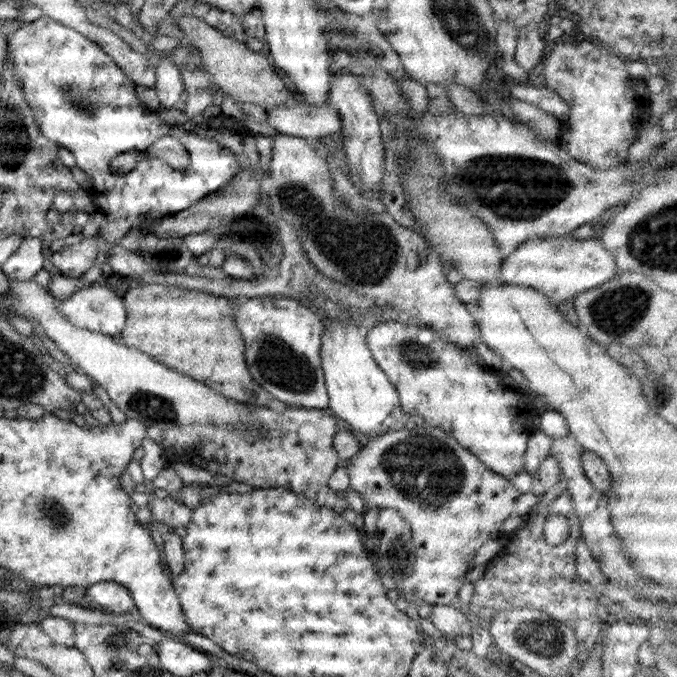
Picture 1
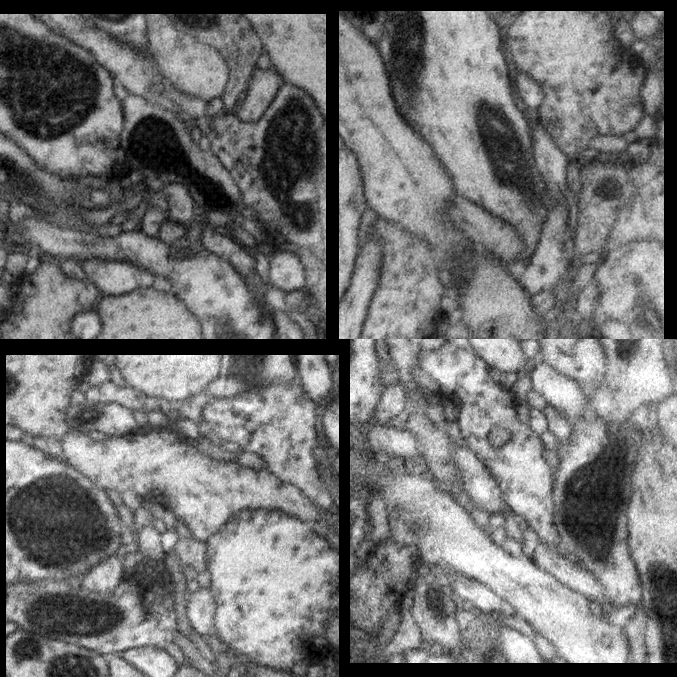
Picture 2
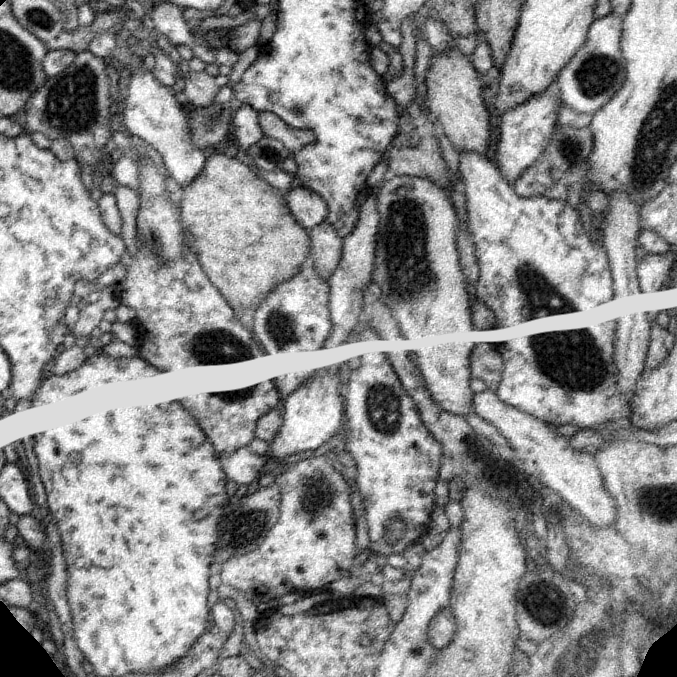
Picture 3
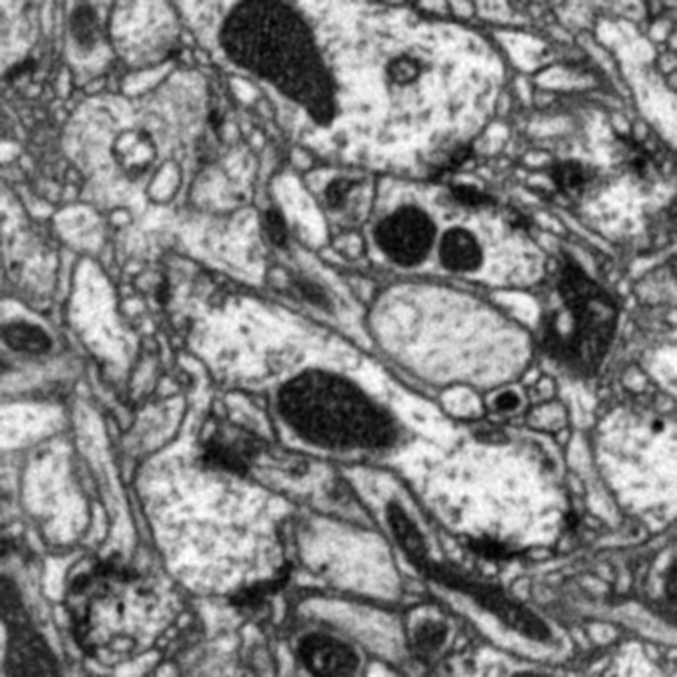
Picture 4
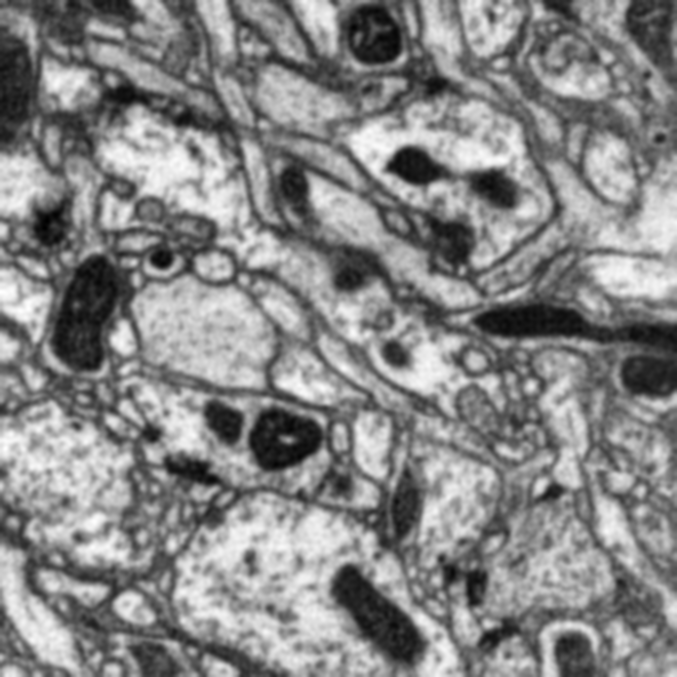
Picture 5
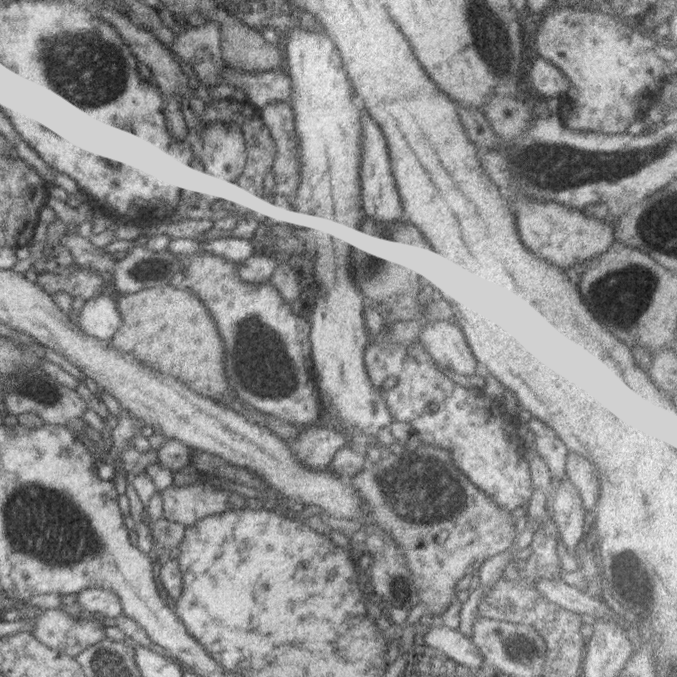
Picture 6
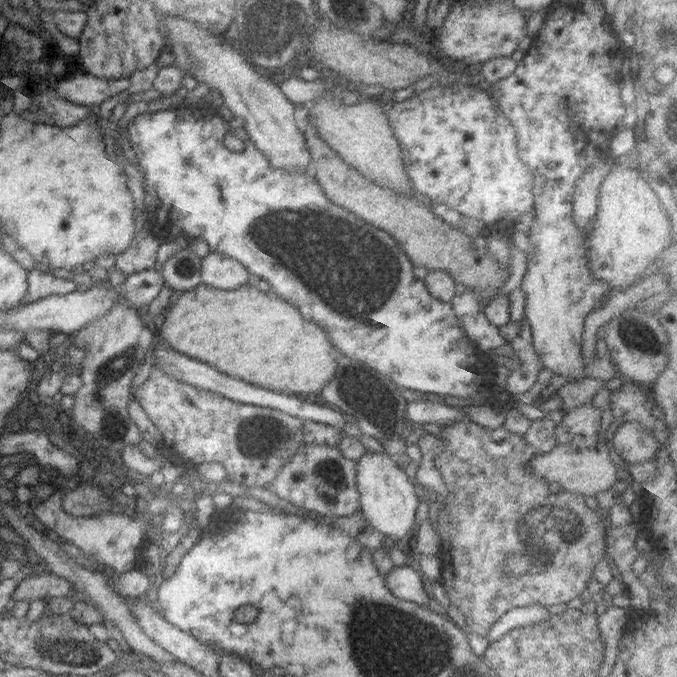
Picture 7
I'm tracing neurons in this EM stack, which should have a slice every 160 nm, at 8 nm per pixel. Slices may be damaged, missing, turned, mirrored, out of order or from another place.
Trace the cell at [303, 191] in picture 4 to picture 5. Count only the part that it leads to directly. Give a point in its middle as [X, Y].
[372, 432]

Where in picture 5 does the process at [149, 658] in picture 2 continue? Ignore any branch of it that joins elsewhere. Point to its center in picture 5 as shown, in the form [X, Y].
[222, 671]

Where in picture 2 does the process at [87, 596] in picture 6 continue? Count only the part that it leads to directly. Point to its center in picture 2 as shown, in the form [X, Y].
[104, 577]

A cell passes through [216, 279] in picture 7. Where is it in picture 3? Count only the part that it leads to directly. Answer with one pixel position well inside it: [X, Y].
[308, 209]

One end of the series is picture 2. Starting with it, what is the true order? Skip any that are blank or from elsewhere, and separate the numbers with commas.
2, 6, 1, 3, 5, 4, 7

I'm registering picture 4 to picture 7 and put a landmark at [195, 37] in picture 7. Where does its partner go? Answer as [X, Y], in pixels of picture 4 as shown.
[496, 623]

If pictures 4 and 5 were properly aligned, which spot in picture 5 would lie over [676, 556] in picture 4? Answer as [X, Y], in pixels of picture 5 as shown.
[9, 95]

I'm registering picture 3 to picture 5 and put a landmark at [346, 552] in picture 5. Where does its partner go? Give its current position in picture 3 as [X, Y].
[194, 504]

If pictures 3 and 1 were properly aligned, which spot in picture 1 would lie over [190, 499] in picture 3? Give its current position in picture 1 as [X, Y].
[330, 550]

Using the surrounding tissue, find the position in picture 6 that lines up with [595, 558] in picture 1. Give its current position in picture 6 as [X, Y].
[587, 573]

